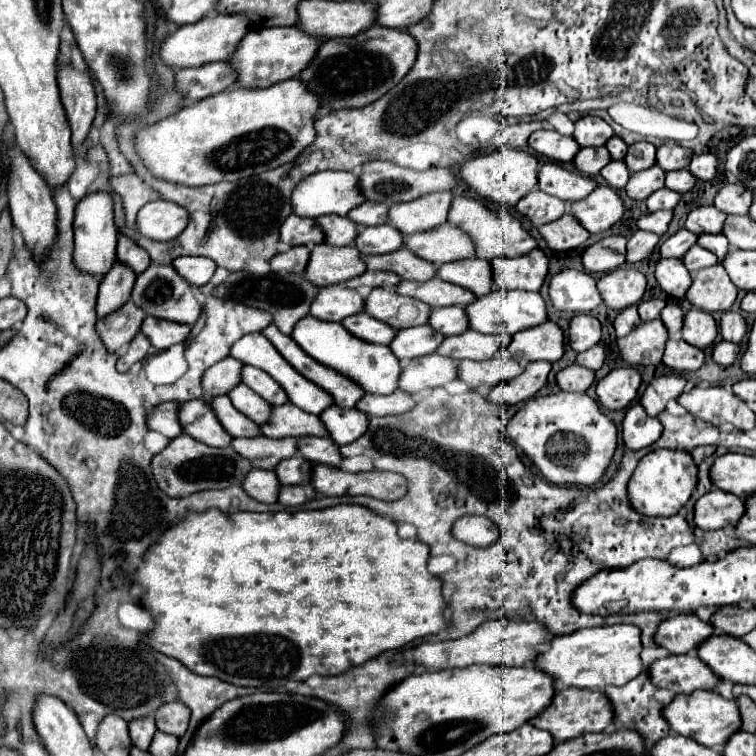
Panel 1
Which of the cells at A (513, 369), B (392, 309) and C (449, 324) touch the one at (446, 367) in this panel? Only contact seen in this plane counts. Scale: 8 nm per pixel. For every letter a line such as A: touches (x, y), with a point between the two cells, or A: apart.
A: touches (457, 370)
B: apart
C: apart

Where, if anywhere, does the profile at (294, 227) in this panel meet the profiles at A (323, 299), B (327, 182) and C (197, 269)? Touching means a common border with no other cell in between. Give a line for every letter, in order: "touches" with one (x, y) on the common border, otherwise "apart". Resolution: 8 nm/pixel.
A: apart
B: touches (303, 216)
C: apart

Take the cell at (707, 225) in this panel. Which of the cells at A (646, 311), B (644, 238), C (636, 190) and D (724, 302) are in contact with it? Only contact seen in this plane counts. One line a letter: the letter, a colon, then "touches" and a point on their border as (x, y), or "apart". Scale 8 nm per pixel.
A: apart
B: apart
C: apart
D: apart

